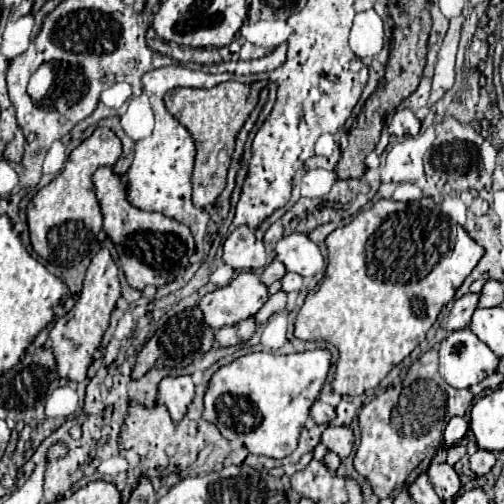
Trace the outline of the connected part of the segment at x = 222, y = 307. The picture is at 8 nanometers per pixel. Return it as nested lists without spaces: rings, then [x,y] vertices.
[[[240,272],[226,288],[218,288],[206,294],[198,308],[204,314],[204,322],[218,330],[222,326],[236,326],[238,322],[254,316],[268,298],[266,286],[254,272]]]

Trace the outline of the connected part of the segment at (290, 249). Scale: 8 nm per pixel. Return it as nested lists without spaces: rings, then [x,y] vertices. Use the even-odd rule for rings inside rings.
[[[290,234],[276,244],[276,258],[286,266],[288,272],[298,272],[304,278],[316,276],[324,268],[318,246],[304,234]]]

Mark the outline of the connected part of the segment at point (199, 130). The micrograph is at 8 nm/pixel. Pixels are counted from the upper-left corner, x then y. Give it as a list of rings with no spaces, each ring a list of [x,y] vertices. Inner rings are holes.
[[[222,82],[208,90],[194,88],[174,88],[164,96],[168,112],[188,128],[196,142],[196,166],[192,176],[192,202],[194,206],[214,204],[226,186],[228,166],[234,154],[234,142],[250,112],[254,110],[254,100],[250,100],[252,88],[242,82]]]

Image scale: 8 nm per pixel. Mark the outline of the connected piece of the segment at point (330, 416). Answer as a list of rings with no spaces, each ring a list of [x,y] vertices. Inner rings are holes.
[[[320,400],[314,402],[312,410],[310,410],[310,418],[316,422],[316,424],[330,424],[334,418],[336,418],[336,410]]]

